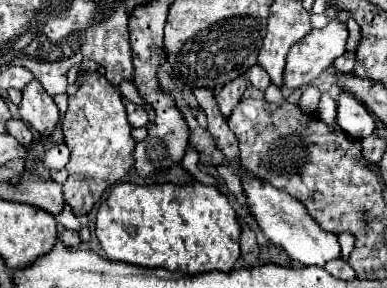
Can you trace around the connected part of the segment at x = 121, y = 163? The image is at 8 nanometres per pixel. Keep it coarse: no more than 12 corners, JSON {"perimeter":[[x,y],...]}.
{"perimeter":[[83,70],[61,120],[75,216],[135,164],[119,90]]}

